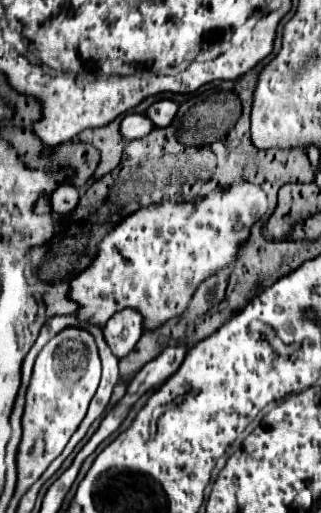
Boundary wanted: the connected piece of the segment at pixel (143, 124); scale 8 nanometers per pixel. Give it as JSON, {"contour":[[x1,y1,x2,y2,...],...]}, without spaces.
{"contour":[[130,113,124,117,122,125,120,125,120,133,126,141,132,139,140,139,144,135,148,135,154,129,154,123,146,117,146,115,138,115,138,113]]}

